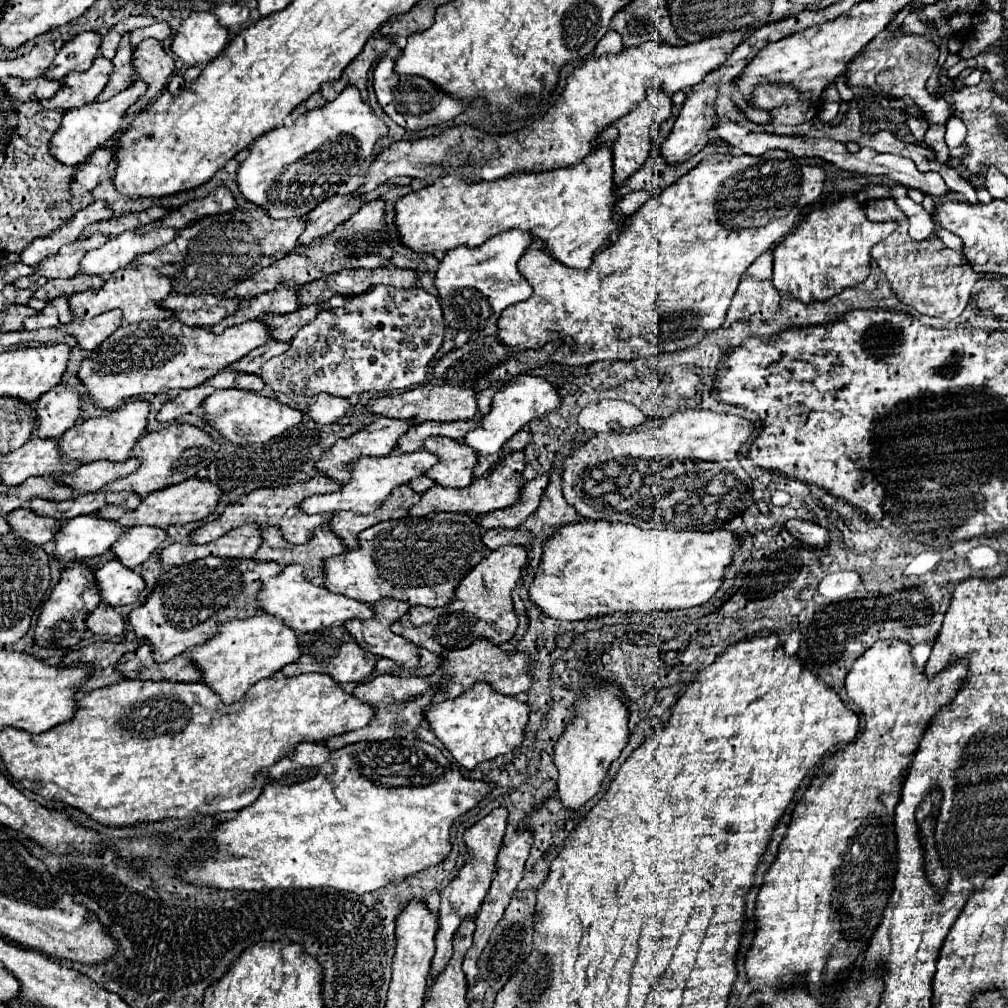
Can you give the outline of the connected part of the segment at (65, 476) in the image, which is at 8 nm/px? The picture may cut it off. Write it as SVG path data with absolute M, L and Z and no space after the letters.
M130 457L122 463L114 463L114 461L90 461L80 465L80 469L72 471L72 473L58 473L52 475L56 481L70 485L76 491L84 491L84 493L94 493L100 491L104 485L130 475L134 469L140 467L140 459Z

